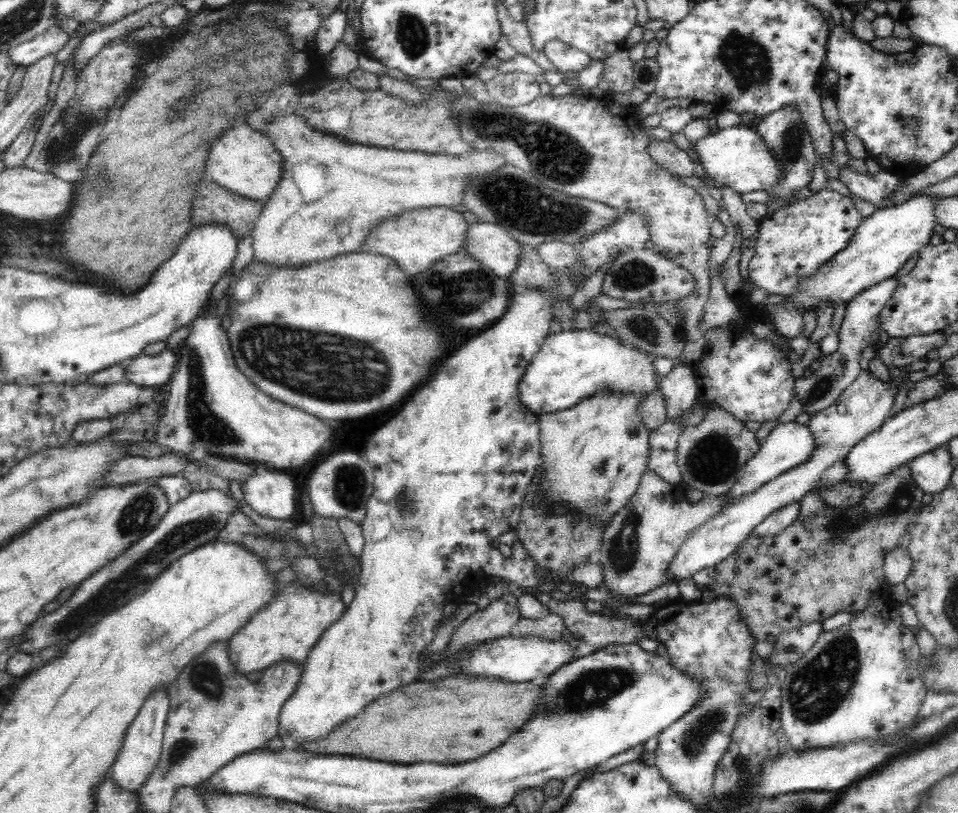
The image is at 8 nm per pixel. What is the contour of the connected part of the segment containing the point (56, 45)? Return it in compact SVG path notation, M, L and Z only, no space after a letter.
M53 18L51 27L44 34L39 34L32 40L11 48L7 53L14 66L29 67L44 56L58 52L68 40L70 40L70 36L64 31L58 32L58 27L56 27Z

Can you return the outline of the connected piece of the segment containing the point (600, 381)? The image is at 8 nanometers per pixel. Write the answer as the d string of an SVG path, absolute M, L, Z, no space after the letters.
M586 329L550 333L516 386L520 405L540 417L568 410L596 390L632 390L645 396L656 389L652 360L638 353L635 345L624 345L611 336L599 336Z

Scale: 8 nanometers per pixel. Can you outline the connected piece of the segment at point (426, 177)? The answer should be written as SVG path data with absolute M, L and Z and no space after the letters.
M294 113L288 116L283 116L274 119L268 126L265 132L267 137L273 140L274 146L279 150L283 158L283 177L279 185L274 189L270 198L264 205L264 210L255 222L252 237L252 250L254 259L258 263L270 265L270 267L303 267L304 265L311 265L312 263L326 261L329 258L334 258L344 253L358 253L365 250L365 242L371 235L374 227L377 227L382 221L388 219L395 219L401 214L410 212L411 210L444 207L453 209L455 206L463 204L464 191L467 184L478 177L483 177L488 173L495 173L498 169L505 166L506 159L499 154L496 154L492 149L488 150L470 150L466 155L459 157L451 154L426 154L424 152L416 152L412 150L394 150L384 147L375 147L372 145L361 145L356 143L348 143L338 137L328 136L320 131L312 129L306 125L304 117L300 117Z

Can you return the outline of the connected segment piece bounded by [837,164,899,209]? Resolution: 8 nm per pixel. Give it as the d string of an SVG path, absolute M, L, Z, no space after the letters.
M847 164L839 168L837 180L845 184L853 196L872 202L879 209L884 208L884 198L890 196L898 186L899 178L886 171L880 170L870 179Z

